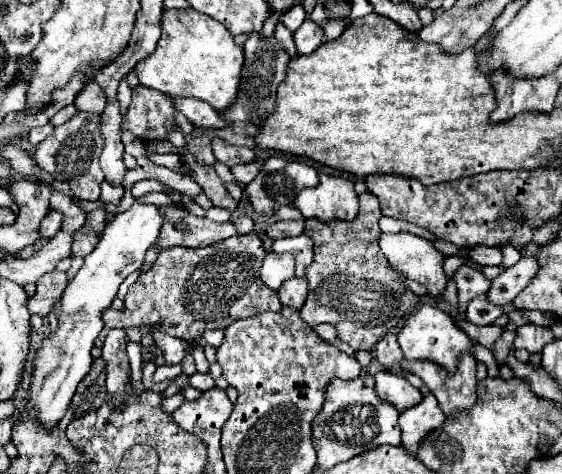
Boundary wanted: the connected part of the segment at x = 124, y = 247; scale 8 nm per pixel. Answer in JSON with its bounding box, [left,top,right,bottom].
[28,199,164,429]

